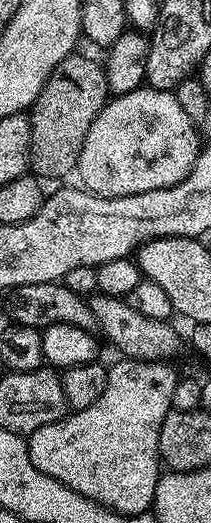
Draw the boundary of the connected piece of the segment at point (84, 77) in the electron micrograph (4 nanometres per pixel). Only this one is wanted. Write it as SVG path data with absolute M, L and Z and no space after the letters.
M73 53L57 65L49 81L41 89L37 101L29 109L31 120L31 162L30 170L40 180L63 179L74 172L79 165L81 145L89 134L89 125L106 105L107 72L104 64L87 55Z

